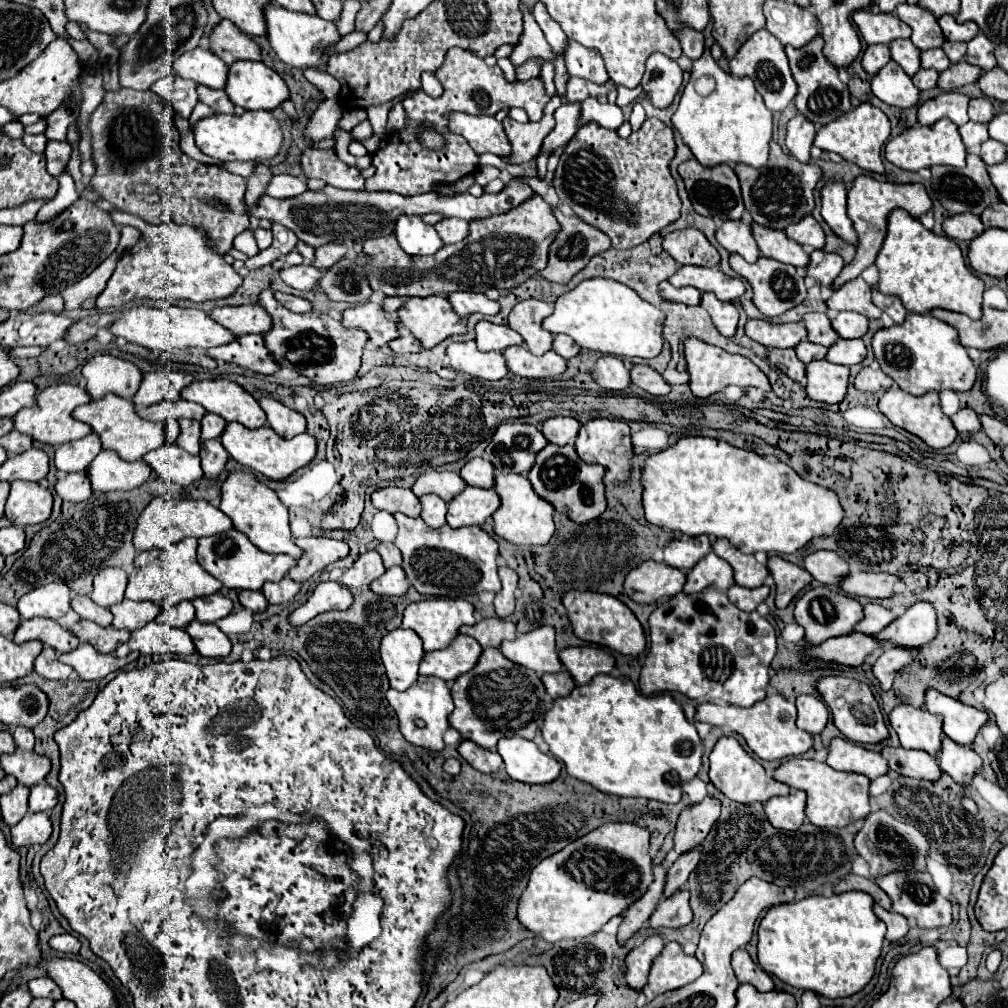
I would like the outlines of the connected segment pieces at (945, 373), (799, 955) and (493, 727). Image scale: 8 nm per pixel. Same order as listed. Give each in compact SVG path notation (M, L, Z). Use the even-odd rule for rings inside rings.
M909 312L903 324L893 324L891 328L877 330L871 340L871 346L881 370L889 374L901 390L913 396L921 396L931 390L941 392L947 388L971 390L977 378L977 368L961 346L957 330L933 318L931 314L917 316L915 312Z
M843 892L831 898L807 896L797 902L773 906L759 924L759 964L765 972L777 976L781 982L813 990L825 998L843 998L859 992L873 976L875 962L881 954L885 938L885 924L873 912L873 898L865 892Z
M497 648L483 650L477 666L455 680L451 694L455 710L449 716L449 724L465 740L471 740L487 750L495 750L497 742L507 736L533 740L545 718L545 712L553 704L541 678L533 670L507 660Z

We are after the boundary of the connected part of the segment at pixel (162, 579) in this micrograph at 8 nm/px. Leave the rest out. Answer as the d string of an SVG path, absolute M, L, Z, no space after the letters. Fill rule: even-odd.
M185 538L165 550L145 550L135 558L135 570L129 576L125 598L129 600L151 600L159 604L179 604L181 600L193 600L209 596L221 590L221 582L209 576L201 564L197 564L197 540Z

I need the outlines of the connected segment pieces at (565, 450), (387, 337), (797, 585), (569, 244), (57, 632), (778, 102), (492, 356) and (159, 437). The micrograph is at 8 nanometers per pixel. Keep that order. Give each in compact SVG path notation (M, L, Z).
M547 444L539 454L535 466L529 470L529 480L535 492L551 502L557 512L567 514L573 522L583 524L599 518L605 512L605 492L603 492L605 468L601 464L585 464L573 446Z
M365 302L359 306L347 308L343 312L341 324L345 324L345 328L365 330L369 334L369 342L373 346L385 346L399 336L397 322L387 312L383 312L383 308L379 304L373 304L373 302Z
M771 556L767 568L769 574L775 578L775 586L777 586L777 598L775 598L777 608L787 608L791 600L813 580L809 572L805 572L805 568L795 566L779 556Z
M555 208L555 216L557 216L557 220L561 222L561 232L557 234L555 242L551 244L549 264L547 264L547 268L541 272L541 276L547 278L547 280L551 280L551 282L567 284L581 268L587 266L587 262L589 262L595 254L599 254L599 252L611 248L611 240L609 240L609 236L605 236L605 232L601 232L599 228L593 228L591 224L585 224L585 222L579 220L577 216L565 216L565 214L563 214L561 210L557 210L557 208Z
M49 618L23 620L13 640L17 644L23 644L27 640L41 640L43 644L51 646L57 654L75 650L79 646L77 636L73 636L69 630L63 630L55 620L49 620Z
M765 28L749 36L749 40L739 48L735 58L729 60L729 68L733 76L749 76L755 82L755 88L759 90L759 94L765 100L765 106L771 112L781 112L797 94L797 82L793 80L783 44L773 34L769 34Z
M473 342L449 344L447 356L457 372L465 372L475 378L499 380L509 372L501 352L481 352Z
M107 394L101 400L91 400L85 406L77 406L73 412L73 418L89 424L95 434L99 434L101 444L105 450L115 450L123 460L135 462L141 460L147 452L163 446L167 442L165 436L165 424L151 422L141 416L137 416L133 402L127 398L121 398L117 394Z

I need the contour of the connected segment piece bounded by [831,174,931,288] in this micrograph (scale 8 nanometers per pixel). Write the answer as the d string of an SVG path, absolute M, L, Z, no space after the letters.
M861 174L853 180L849 192L847 192L847 216L853 222L853 228L857 232L857 254L853 262L849 262L837 280L833 282L831 288L839 288L847 280L857 278L867 266L871 266L877 258L877 252L881 250L883 238L885 238L885 226L887 226L887 216L893 208L905 208L913 218L919 218L927 210L931 210L931 198L925 192L923 184L893 184L893 182L879 182L869 174Z

